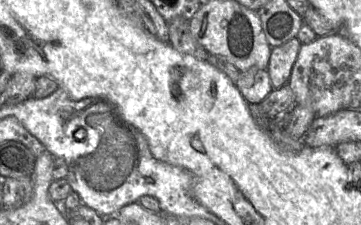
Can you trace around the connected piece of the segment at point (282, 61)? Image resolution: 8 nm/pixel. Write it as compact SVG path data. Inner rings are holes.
M296 36L286 43L272 48L266 69L273 89L287 84L300 47L301 43Z

